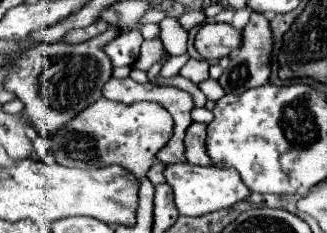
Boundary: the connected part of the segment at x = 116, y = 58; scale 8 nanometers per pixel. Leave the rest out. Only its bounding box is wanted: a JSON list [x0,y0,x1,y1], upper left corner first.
[102,28,142,66]

